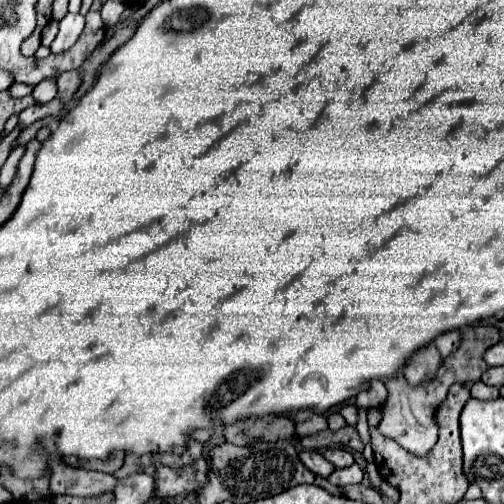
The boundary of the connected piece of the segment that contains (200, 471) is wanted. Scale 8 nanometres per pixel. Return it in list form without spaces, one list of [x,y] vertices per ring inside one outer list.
[[[198,459],[192,465],[186,465],[180,469],[172,469],[162,463],[154,463],[154,467],[156,467],[156,475],[154,475],[156,489],[154,491],[156,495],[162,495],[162,497],[188,495],[206,483],[208,465],[204,459]]]

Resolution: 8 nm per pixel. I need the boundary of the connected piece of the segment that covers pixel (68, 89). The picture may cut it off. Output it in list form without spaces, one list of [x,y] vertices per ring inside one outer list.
[[[66,71],[58,77],[58,97],[60,99],[70,99],[78,87],[82,85],[82,77],[80,77],[80,71]]]

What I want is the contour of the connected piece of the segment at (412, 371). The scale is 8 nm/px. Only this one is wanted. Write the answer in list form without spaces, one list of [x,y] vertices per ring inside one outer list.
[[[426,345],[424,349],[412,353],[412,357],[408,359],[408,365],[402,369],[402,375],[406,377],[406,381],[410,385],[420,385],[426,379],[432,379],[440,367],[440,353],[436,349],[436,345]]]

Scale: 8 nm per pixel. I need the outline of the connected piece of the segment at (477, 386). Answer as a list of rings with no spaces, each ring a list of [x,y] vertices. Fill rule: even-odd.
[[[476,381],[472,385],[472,397],[474,399],[496,399],[498,397],[498,389],[496,387],[488,387],[482,381]]]

